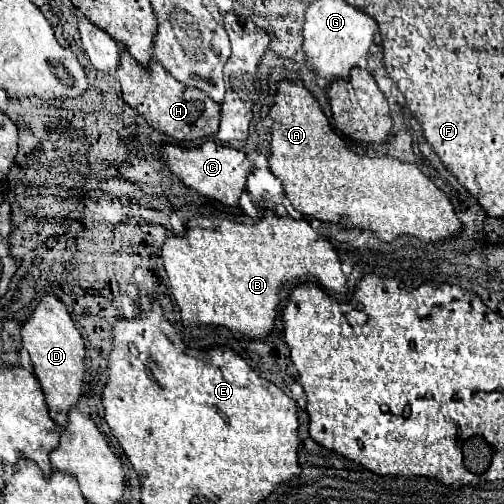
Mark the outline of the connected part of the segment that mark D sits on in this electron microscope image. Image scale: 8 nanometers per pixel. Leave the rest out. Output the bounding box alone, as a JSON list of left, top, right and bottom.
[22,296,84,426]

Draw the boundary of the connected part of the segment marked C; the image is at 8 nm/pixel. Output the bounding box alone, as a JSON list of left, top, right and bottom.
[160,140,252,206]

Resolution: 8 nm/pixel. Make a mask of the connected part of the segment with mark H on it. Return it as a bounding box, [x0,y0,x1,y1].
[118,50,220,140]

